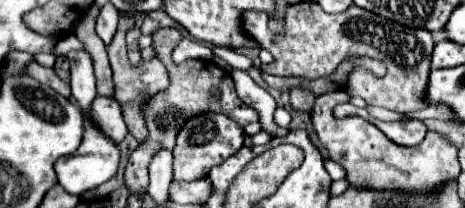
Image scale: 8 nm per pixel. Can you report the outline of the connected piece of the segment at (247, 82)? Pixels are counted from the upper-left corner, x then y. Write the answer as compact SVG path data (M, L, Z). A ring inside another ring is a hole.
M233 68L231 70L231 76L233 76L233 82L235 82L235 90L237 90L237 96L251 108L255 108L259 112L259 122L263 126L265 132L273 134L273 136L285 136L287 134L287 128L279 128L275 122L273 122L273 112L277 108L273 96L261 88L259 84L253 82L253 78L243 72L243 70L237 70Z

